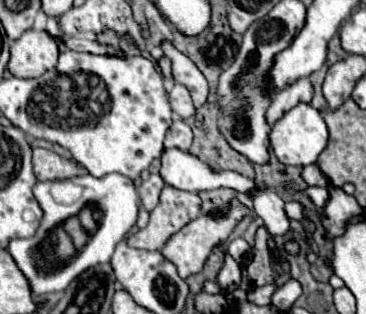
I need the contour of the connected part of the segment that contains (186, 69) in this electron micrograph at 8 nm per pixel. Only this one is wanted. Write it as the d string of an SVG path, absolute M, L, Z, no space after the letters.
M163 41L161 49L171 59L175 81L181 83L181 85L185 85L189 89L195 107L205 105L207 95L209 95L209 85L207 85L207 79L203 77L203 73L197 69L197 65L187 55L183 55L181 51L177 51L171 41Z

